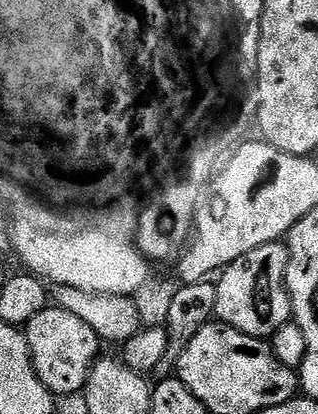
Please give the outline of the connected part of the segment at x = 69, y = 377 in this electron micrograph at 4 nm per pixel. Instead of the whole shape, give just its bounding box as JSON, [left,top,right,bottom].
[25,307,101,393]

